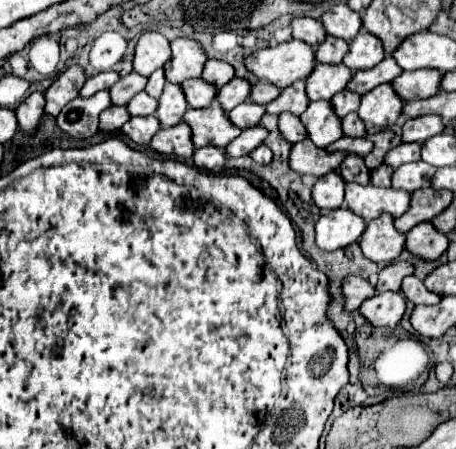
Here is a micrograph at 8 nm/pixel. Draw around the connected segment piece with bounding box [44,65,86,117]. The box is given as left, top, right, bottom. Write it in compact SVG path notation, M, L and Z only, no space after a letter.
M72 65L70 69L66 69L46 89L46 93L44 93L44 97L46 97L46 109L44 109L44 113L56 117L66 103L70 103L72 99L78 97L78 91L82 89L84 81L86 81L86 77L84 77L84 73L82 73L82 69L78 65Z

